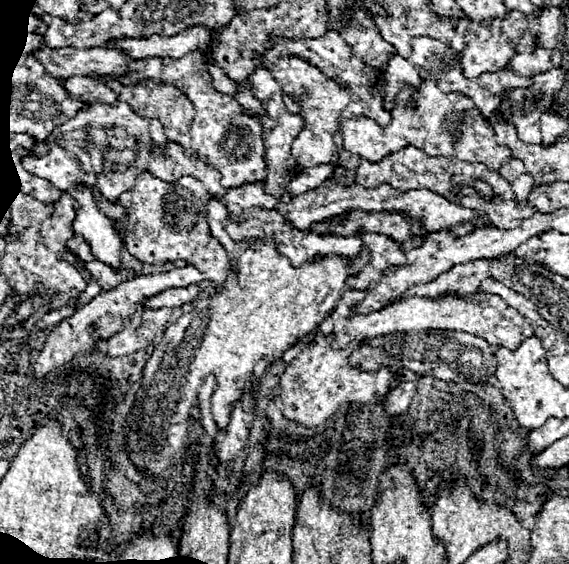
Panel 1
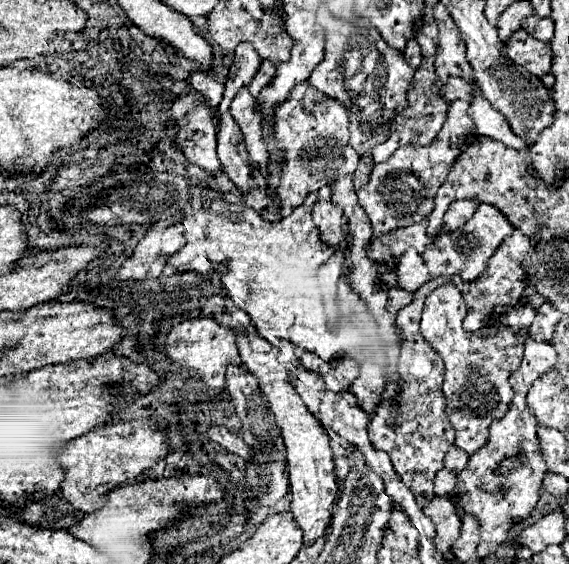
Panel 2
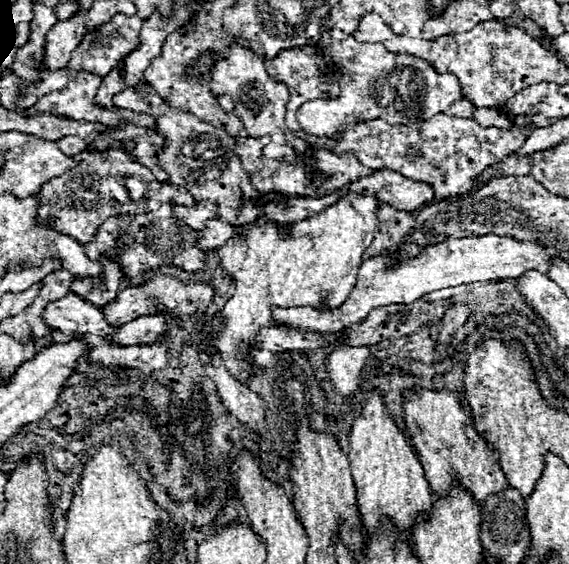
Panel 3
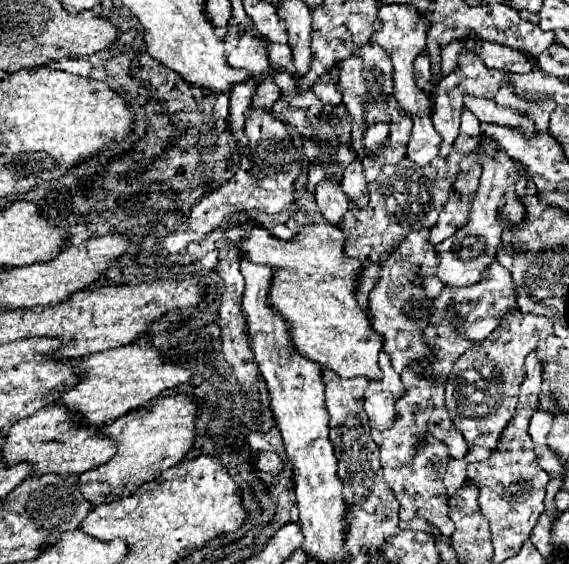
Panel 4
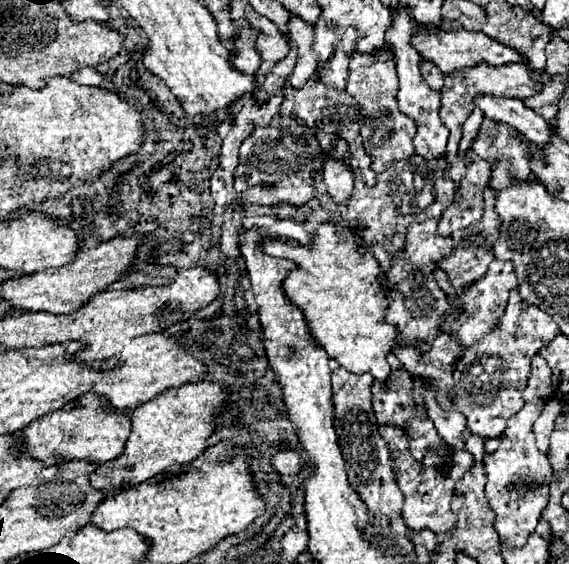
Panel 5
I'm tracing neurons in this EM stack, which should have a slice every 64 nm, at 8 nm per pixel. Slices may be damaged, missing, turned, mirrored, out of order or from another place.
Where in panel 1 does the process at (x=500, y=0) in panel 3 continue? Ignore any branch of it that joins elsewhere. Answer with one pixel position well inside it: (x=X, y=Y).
(x=523, y=107)

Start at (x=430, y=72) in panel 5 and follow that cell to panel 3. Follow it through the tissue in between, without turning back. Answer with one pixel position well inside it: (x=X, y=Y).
(x=70, y=145)

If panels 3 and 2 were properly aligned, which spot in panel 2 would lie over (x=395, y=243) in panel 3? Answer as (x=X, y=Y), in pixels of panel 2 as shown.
(x=321, y=387)

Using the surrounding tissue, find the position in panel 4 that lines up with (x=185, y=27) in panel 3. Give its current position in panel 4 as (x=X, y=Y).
(x=538, y=178)

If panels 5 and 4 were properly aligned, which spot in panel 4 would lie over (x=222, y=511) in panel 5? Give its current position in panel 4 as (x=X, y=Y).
(x=217, y=518)

